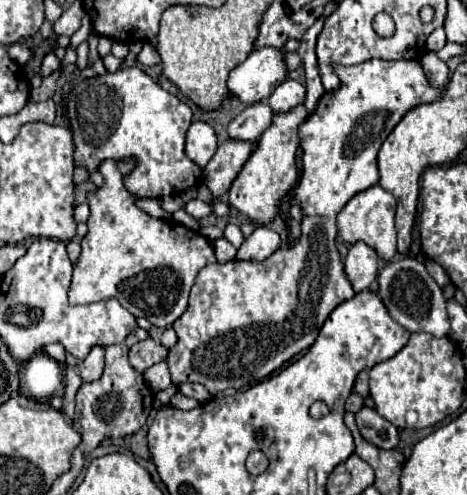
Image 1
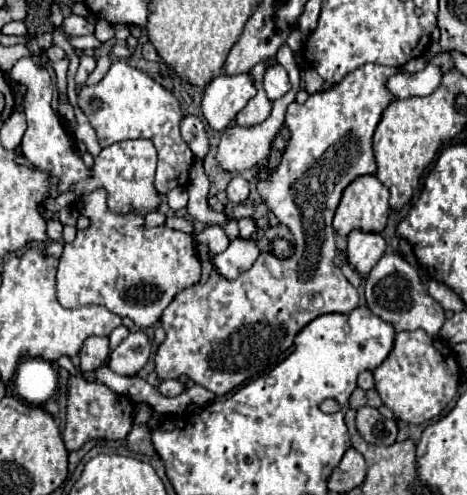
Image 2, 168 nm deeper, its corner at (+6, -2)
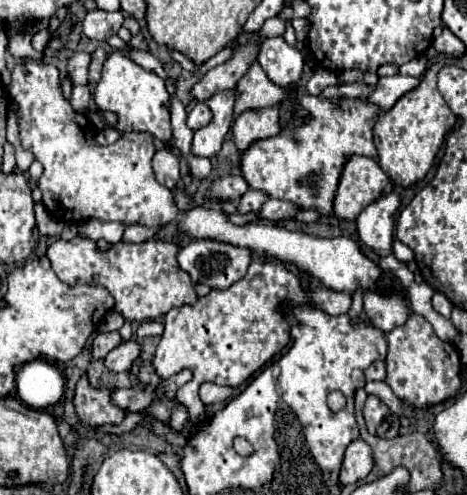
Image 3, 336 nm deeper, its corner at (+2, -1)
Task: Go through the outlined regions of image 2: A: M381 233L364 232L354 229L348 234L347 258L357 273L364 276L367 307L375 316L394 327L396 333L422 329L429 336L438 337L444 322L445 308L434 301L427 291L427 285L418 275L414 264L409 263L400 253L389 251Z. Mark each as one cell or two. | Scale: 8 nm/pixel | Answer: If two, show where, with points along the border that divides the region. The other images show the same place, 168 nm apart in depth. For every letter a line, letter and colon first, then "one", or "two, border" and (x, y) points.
A: two, border (389, 251), (376, 263), (364, 276)

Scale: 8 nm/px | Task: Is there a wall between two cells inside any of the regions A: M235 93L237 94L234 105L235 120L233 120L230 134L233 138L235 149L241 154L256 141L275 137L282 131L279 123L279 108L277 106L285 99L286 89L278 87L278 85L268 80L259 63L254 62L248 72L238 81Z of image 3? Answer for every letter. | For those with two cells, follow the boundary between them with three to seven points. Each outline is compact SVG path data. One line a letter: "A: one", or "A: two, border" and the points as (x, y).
A: two, border (276, 107), (245, 110), (235, 116)

